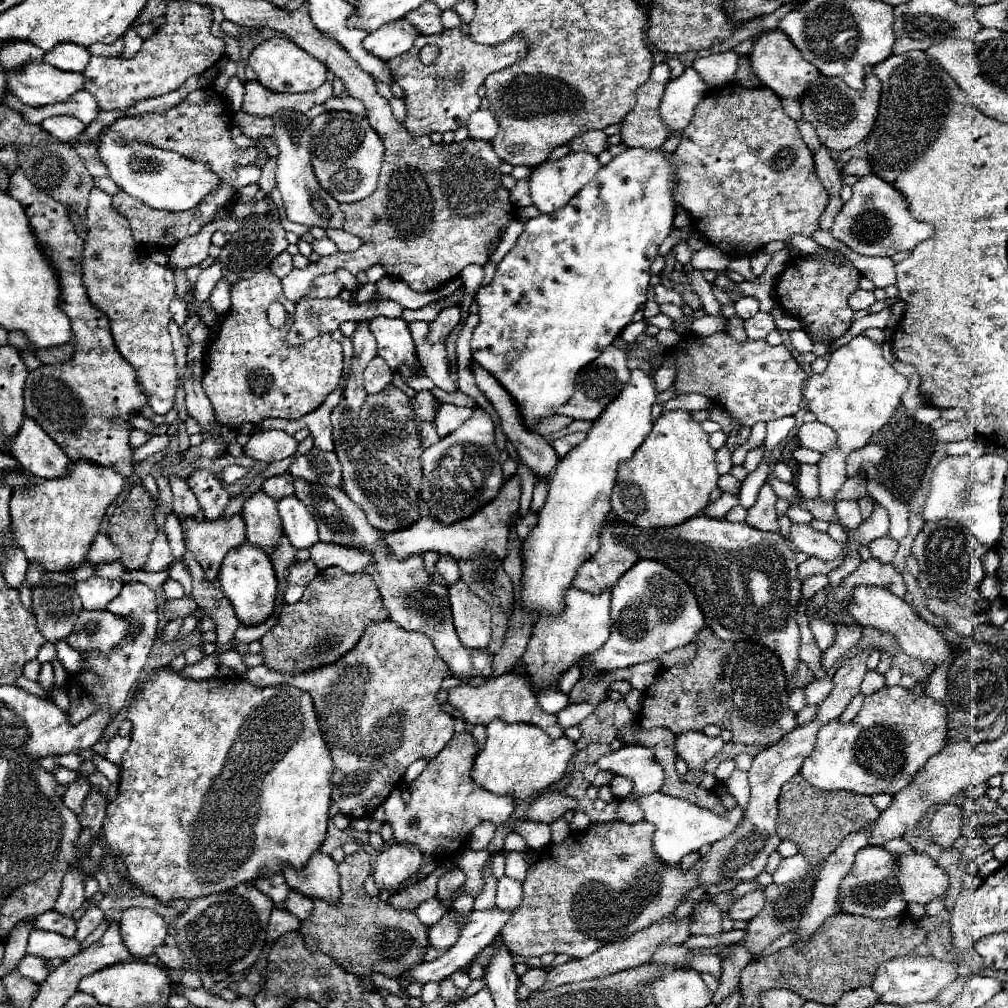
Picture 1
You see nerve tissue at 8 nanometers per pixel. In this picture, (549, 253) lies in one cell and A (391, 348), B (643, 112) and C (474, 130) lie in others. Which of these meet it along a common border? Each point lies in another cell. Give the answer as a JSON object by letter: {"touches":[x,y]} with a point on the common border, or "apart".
{"A":"apart","B":{"touches":[644,148]},"C":"apart"}

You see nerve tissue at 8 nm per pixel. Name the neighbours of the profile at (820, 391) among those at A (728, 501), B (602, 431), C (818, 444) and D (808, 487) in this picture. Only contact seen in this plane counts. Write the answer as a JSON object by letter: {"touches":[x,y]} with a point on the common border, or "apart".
{"A":"apart","B":"apart","C":{"touches":[834,435]},"D":{"touches":[819,480]}}

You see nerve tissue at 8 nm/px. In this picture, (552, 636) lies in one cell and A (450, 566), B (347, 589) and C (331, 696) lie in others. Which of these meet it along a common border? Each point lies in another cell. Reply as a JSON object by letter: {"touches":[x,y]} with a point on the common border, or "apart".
{"A":"apart","B":"apart","C":"apart"}

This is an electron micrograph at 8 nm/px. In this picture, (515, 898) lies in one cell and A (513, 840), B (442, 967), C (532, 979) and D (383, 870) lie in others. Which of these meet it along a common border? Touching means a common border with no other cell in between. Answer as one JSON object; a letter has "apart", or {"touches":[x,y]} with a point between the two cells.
{"A":"apart","B":{"touches":[503,910]},"C":"apart","D":"apart"}

